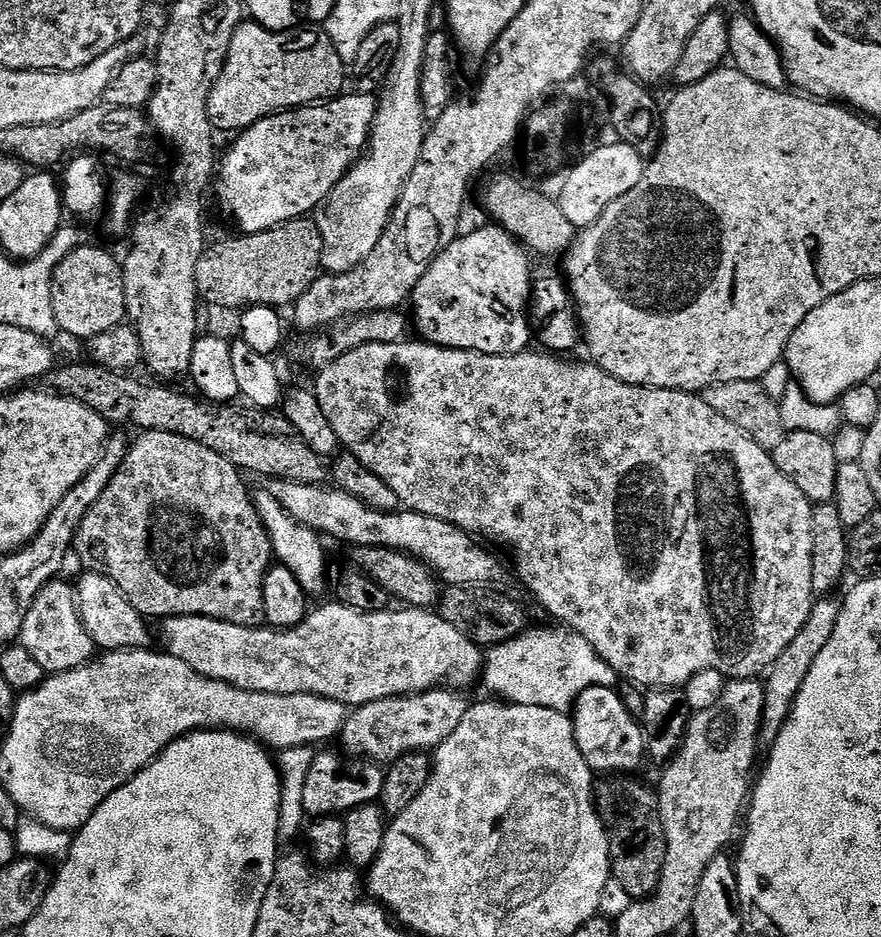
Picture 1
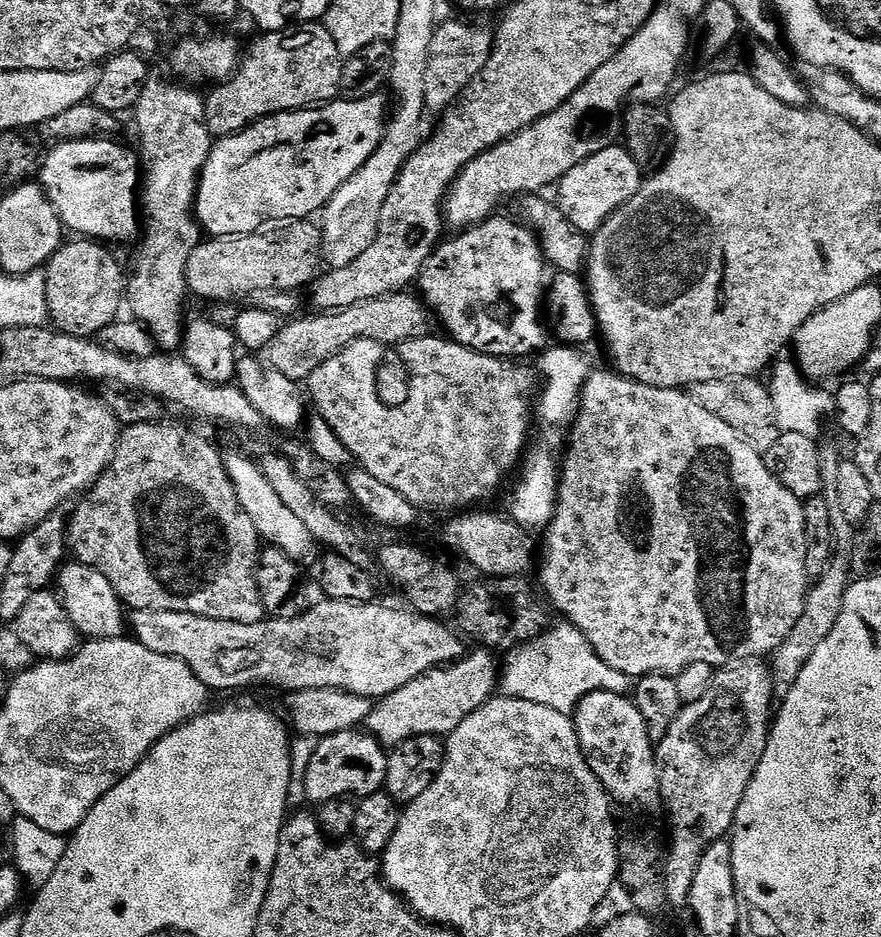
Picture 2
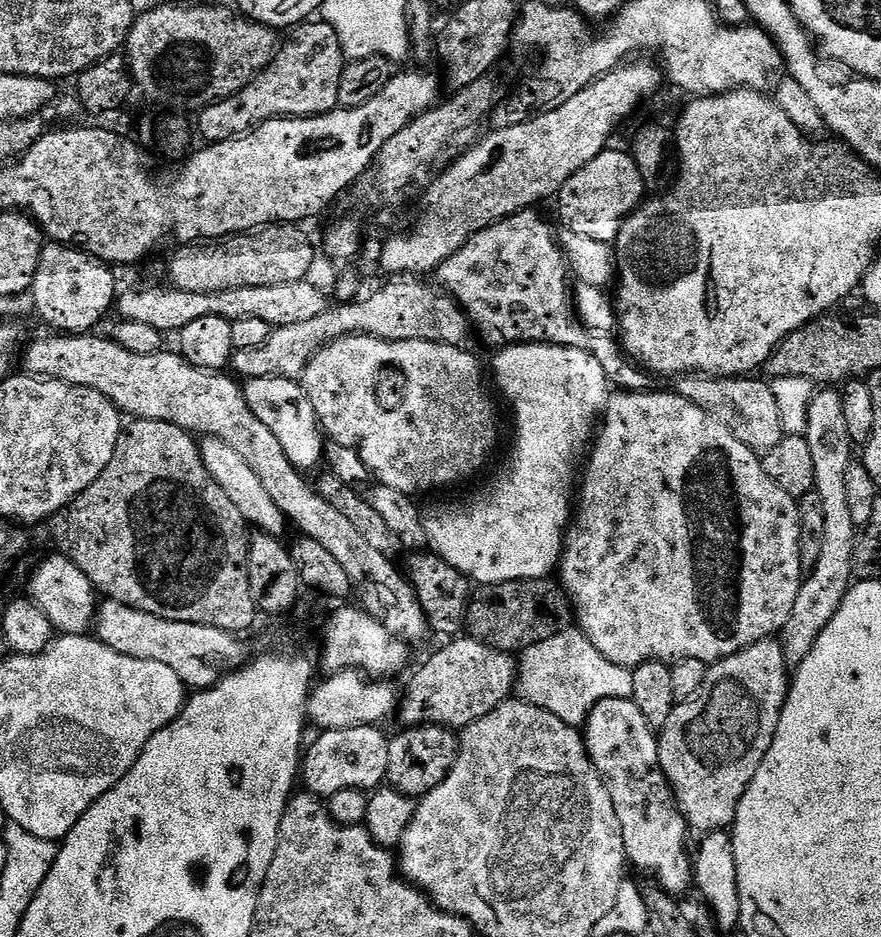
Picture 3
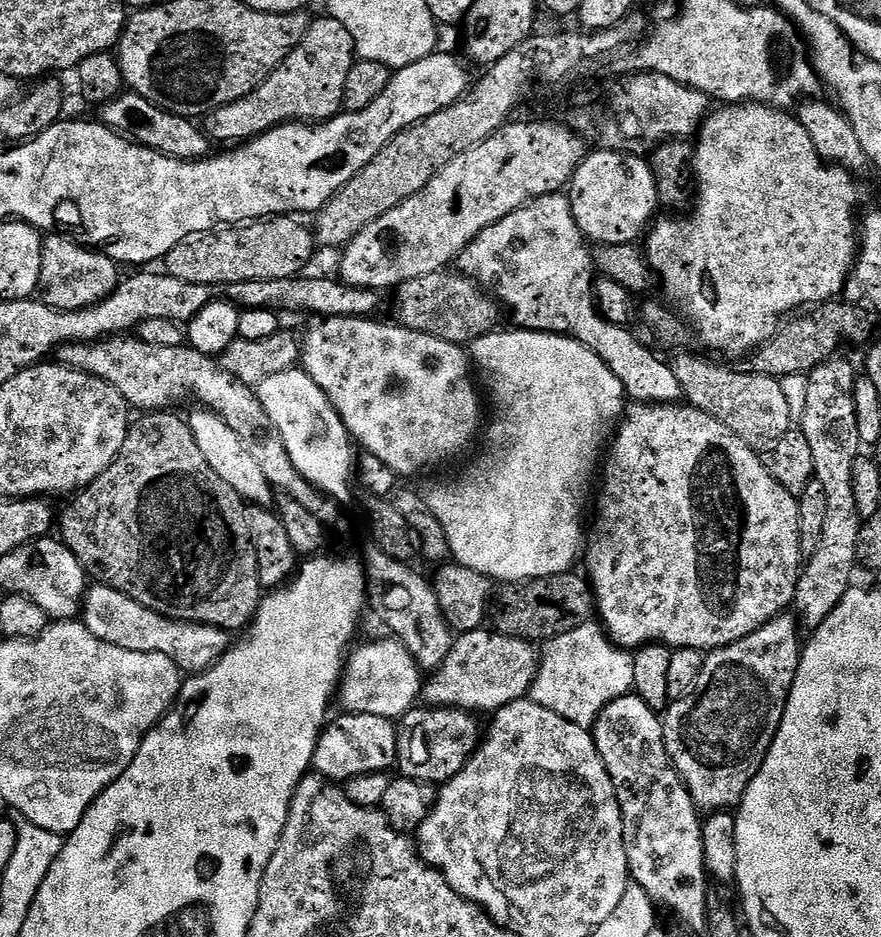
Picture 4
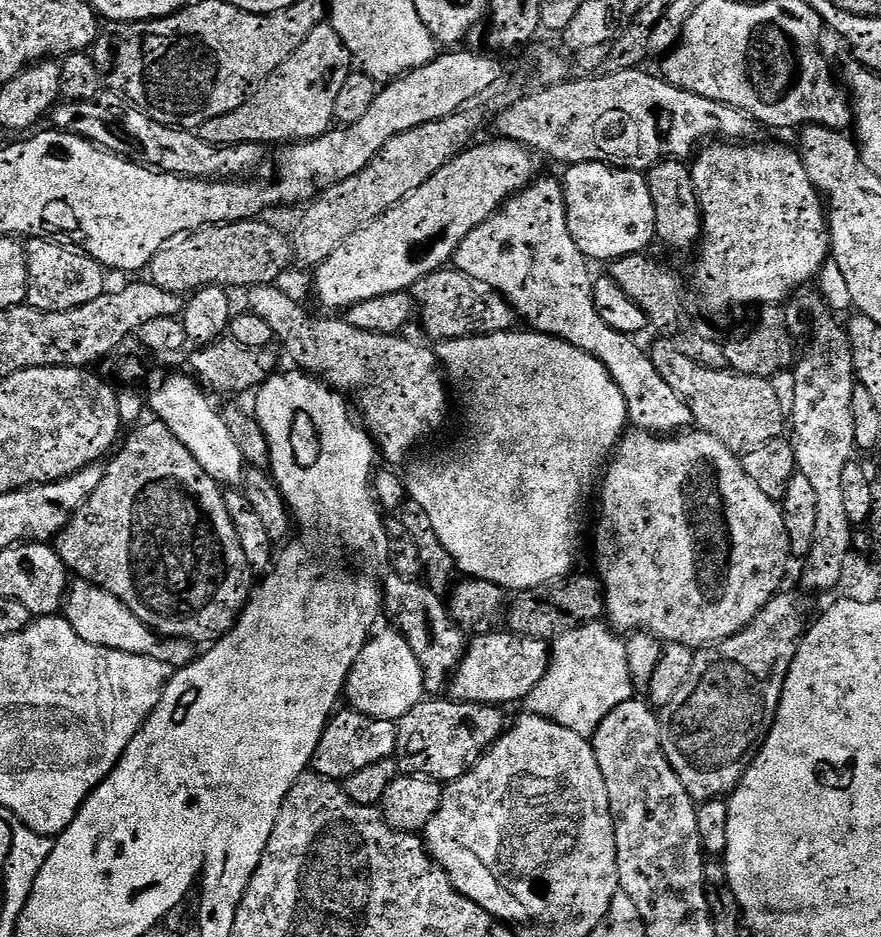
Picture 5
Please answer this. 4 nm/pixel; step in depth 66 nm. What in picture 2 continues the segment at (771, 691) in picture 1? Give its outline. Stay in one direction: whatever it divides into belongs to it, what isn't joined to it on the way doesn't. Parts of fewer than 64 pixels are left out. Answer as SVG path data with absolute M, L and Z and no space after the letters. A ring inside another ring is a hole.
M833 555L825 572L808 589L808 597L802 610L802 618L794 622L794 630L786 634L782 646L771 653L770 671L772 674L772 690L777 697L790 694L794 682L798 682L798 674L802 674L802 666L810 662L810 654L818 650L818 642L826 639L826 634L834 630L838 622L838 614L842 614L842 602L848 593L850 583L850 560L847 555Z

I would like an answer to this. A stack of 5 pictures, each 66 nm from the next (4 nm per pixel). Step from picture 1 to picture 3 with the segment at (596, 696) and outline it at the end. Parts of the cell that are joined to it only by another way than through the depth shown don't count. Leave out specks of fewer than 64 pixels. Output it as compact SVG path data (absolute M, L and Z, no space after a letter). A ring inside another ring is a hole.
M631 698L603 700L586 721L586 743L592 767L606 781L624 839L627 859L644 872L656 872L664 890L694 884L694 862L688 858L690 829L667 776L660 771L660 742Z

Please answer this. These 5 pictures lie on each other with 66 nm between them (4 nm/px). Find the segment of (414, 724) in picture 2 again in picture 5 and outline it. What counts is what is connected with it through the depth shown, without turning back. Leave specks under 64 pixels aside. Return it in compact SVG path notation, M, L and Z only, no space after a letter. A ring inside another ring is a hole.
M495 630L484 636L471 637L450 684L451 699L461 704L493 706L505 706L515 700L527 701L530 690L534 690L548 673L549 655L550 648L545 641L518 636L511 630Z

